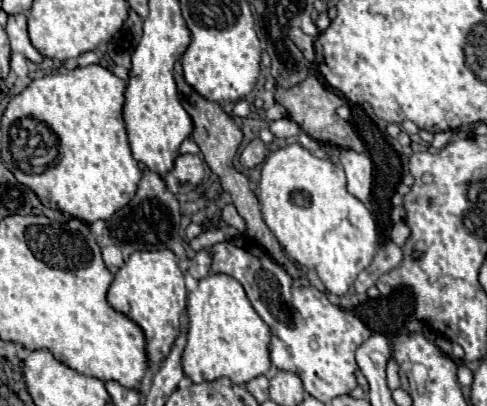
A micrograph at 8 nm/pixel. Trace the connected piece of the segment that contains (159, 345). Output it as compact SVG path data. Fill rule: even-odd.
M170 250L134 252L114 276L108 290L108 302L144 330L148 342L148 362L152 372L156 372L180 332L180 312L186 310L184 274L178 268L176 256Z

